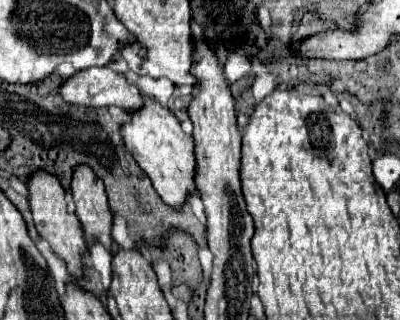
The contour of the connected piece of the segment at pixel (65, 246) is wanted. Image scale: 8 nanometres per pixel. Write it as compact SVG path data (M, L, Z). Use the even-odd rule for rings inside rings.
M38 172L38 174L34 174L34 178L30 178L28 190L30 190L30 208L32 208L32 214L34 214L34 226L40 234L40 238L50 242L54 254L60 256L66 262L66 268L74 278L82 278L84 276L82 256L88 250L88 246L86 246L84 232L82 232L78 216L68 212L66 198L64 198L64 188L60 186L58 178L50 178L50 174Z

